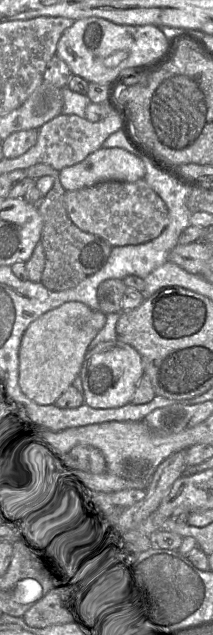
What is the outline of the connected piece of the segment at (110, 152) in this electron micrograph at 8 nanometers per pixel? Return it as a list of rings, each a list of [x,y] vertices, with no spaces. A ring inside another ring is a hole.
[[[101,147],[81,162],[63,168],[60,181],[66,191],[92,187],[102,182],[136,182],[146,174],[142,159],[122,148]]]

